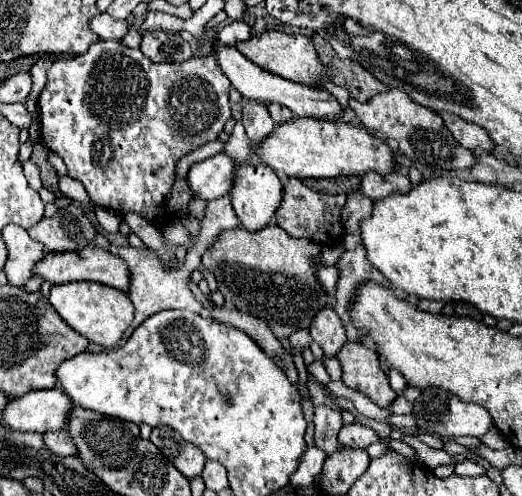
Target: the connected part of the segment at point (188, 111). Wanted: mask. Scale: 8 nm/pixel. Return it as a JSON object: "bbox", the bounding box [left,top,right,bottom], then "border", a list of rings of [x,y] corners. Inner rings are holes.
{"bbox":[37,41,231,225],"border":[[[97,41],[95,45],[89,47],[87,53],[81,53],[81,55],[71,57],[71,59],[59,59],[47,69],[47,83],[45,83],[45,87],[39,95],[39,101],[37,101],[37,105],[39,105],[39,123],[41,123],[41,141],[47,149],[57,153],[65,161],[67,175],[71,179],[77,179],[85,187],[89,199],[95,205],[105,207],[105,209],[113,209],[113,211],[119,211],[119,213],[137,213],[139,217],[147,219],[149,223],[159,225],[159,223],[167,221],[167,199],[169,199],[171,187],[175,183],[175,165],[177,165],[177,161],[183,155],[195,151],[197,147],[201,147],[209,141],[215,141],[217,135],[223,131],[225,123],[231,119],[229,91],[231,91],[229,79],[221,73],[219,65],[215,63],[215,53],[205,55],[205,57],[193,57],[193,59],[189,59],[185,63],[179,63],[179,65],[175,65],[175,63],[153,63],[141,53],[141,49],[129,49],[119,41]]]}

